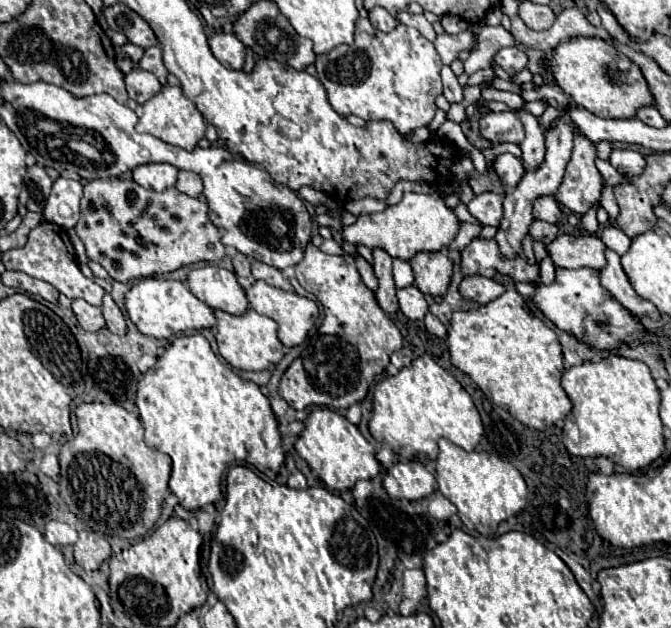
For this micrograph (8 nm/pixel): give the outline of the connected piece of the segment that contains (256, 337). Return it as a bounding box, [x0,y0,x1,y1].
[215,307,283,371]

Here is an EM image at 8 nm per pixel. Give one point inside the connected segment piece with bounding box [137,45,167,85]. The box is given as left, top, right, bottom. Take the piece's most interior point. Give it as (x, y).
(151, 61)

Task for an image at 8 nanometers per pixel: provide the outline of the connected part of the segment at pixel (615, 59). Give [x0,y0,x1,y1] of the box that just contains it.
[539,37,653,119]

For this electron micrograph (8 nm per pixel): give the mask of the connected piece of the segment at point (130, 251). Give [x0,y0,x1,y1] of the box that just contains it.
[75,179,225,281]

